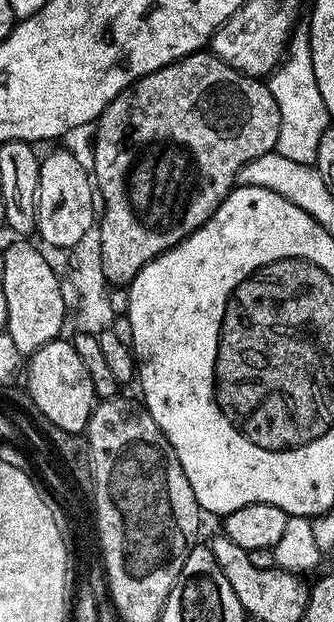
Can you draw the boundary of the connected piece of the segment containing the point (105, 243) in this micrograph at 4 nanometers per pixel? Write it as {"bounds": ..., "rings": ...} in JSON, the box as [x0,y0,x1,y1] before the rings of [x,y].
{"bounds":[90,54,278,294],"rings":[[[193,54],[180,56],[176,60],[167,60],[162,66],[134,78],[126,90],[98,114],[91,125],[92,131],[92,158],[90,154],[90,179],[92,194],[95,200],[95,216],[93,218],[90,240],[96,245],[90,248],[90,252],[99,259],[99,270],[102,279],[109,291],[127,294],[132,291],[134,282],[149,267],[149,265],[161,260],[169,253],[167,244],[171,240],[179,238],[183,232],[195,234],[203,231],[218,214],[218,210],[230,198],[230,194],[238,187],[244,168],[252,161],[262,158],[267,152],[276,147],[276,135],[278,134],[278,106],[274,102],[271,91],[259,80],[248,80],[237,72],[230,71],[225,64],[213,60],[207,54]]]}

